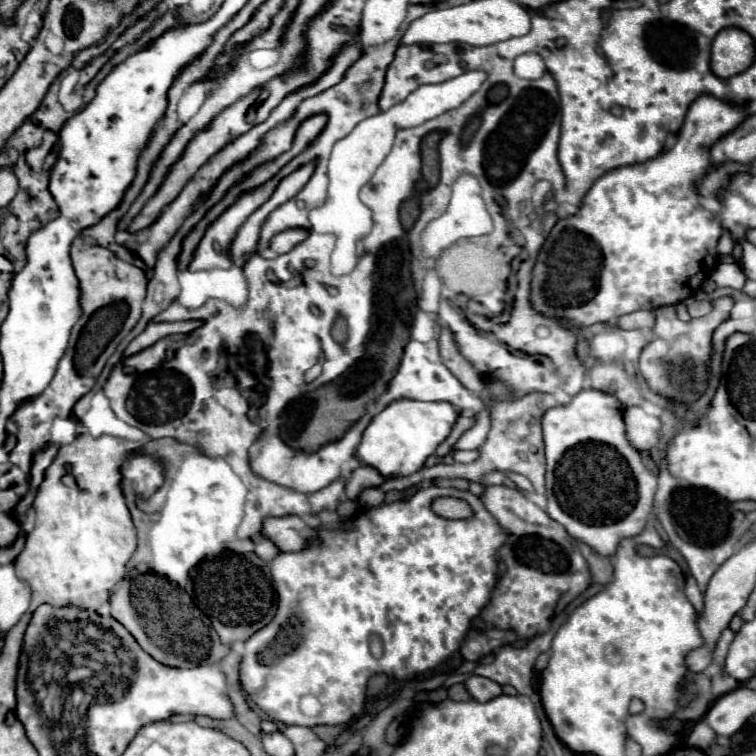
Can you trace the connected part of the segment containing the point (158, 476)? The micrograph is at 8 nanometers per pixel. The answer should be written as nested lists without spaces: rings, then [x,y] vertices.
[[[136,452],[132,458],[128,458],[122,466],[122,490],[128,496],[130,492],[134,496],[150,496],[154,494],[162,482],[164,482],[164,470],[162,464],[156,458],[142,456]]]

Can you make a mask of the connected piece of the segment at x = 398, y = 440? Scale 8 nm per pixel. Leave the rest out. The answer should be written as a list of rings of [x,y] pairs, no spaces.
[[[396,400],[386,410],[382,410],[362,434],[358,446],[358,456],[362,464],[374,466],[384,478],[408,476],[422,468],[424,460],[434,454],[438,444],[442,444],[458,418],[456,408],[450,402],[416,402],[416,400]]]

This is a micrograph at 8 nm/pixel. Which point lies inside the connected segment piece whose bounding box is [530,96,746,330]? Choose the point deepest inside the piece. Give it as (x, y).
(657, 243)

